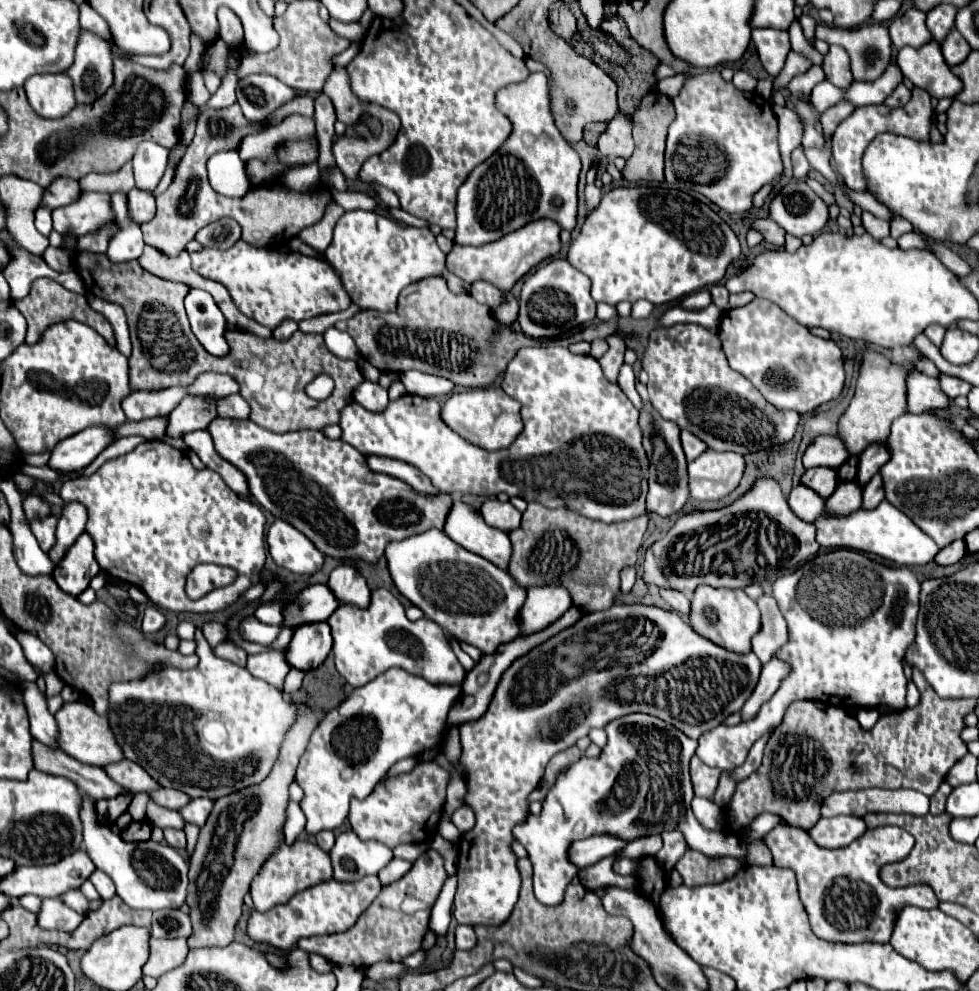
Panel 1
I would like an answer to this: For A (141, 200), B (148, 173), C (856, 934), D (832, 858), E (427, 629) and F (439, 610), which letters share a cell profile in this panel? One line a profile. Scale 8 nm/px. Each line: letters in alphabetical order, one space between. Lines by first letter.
A
B
C D
E
F

